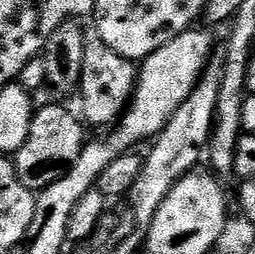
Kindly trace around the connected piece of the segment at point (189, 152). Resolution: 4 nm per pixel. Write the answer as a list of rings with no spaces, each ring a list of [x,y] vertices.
[[[214,54],[205,67],[204,74],[199,82],[191,90],[187,102],[171,114],[171,122],[161,131],[160,136],[152,141],[149,156],[144,157],[145,168],[139,174],[131,193],[131,201],[137,207],[137,220],[141,226],[148,226],[159,206],[163,206],[163,198],[171,194],[175,182],[179,182],[187,173],[194,171],[197,164],[206,155],[209,139],[213,137],[213,122],[217,119],[217,103],[219,92],[223,86],[225,77],[225,57],[221,54]]]

